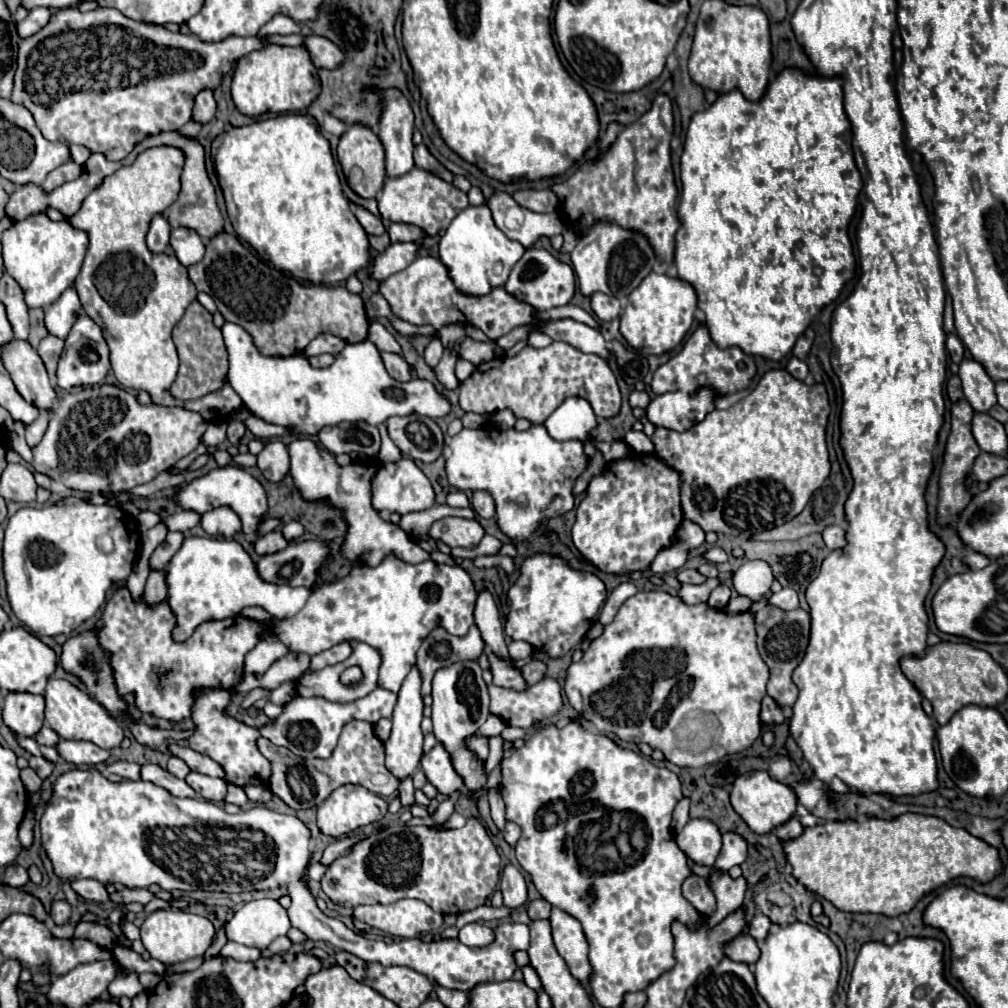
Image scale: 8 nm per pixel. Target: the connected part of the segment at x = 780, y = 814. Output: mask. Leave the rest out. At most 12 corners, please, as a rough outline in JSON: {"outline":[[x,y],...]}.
{"outline":[[762,770],[732,784],[730,802],[756,834],[796,814],[790,786]]}

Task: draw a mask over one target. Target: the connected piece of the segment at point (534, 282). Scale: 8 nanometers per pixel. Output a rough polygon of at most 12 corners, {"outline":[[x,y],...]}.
{"outline":[[528,248],[504,290],[538,312],[574,298],[576,276],[544,248]]}

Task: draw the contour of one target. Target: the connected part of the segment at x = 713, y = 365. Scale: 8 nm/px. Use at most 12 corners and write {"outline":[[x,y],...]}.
{"outline":[[700,326],[654,372],[652,392],[720,396],[742,392],[756,374],[740,348],[718,348]]}

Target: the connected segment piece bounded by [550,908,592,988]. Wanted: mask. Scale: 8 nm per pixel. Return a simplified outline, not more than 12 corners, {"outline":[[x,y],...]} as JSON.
{"outline":[[552,908],[558,954],[588,988],[592,966],[580,922]]}

